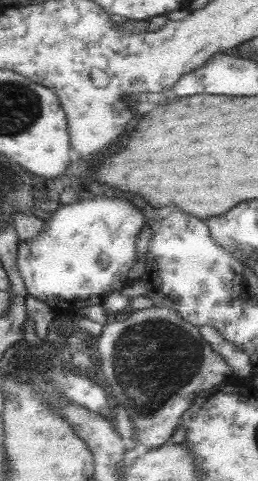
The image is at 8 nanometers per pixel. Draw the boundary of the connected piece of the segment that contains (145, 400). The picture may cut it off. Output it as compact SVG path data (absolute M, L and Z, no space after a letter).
M163 307L133 311L112 323L105 322L98 337L95 349L99 355L99 369L105 375L103 379L107 381L106 390L111 403L129 414L134 446L141 444L149 450L160 447L174 433L181 415L199 391L211 389L213 385L233 376L225 360L200 337L197 328Z

